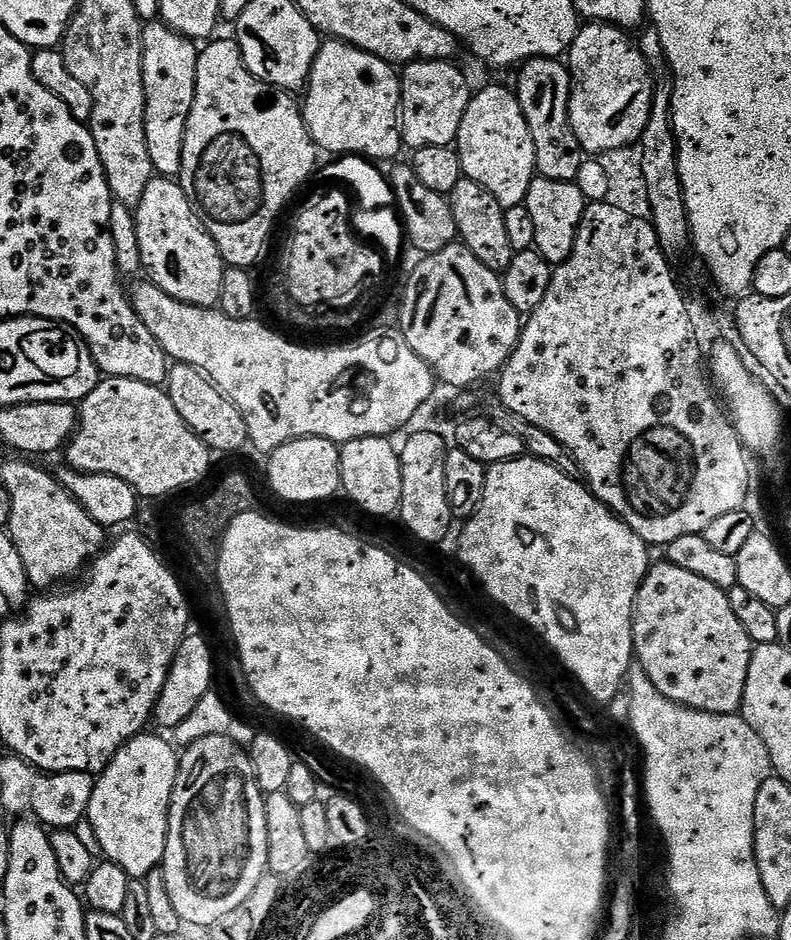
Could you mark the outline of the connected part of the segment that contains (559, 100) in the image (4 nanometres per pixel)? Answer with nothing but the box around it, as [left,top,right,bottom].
[514,58,586,181]

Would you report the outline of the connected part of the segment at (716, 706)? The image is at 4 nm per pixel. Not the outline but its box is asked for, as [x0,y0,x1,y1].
[632,562,754,716]

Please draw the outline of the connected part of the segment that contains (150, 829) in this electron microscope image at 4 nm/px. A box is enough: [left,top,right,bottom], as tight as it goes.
[86,734,180,878]

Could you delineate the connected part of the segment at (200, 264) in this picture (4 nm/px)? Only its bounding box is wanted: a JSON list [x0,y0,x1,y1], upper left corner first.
[134,178,226,308]

